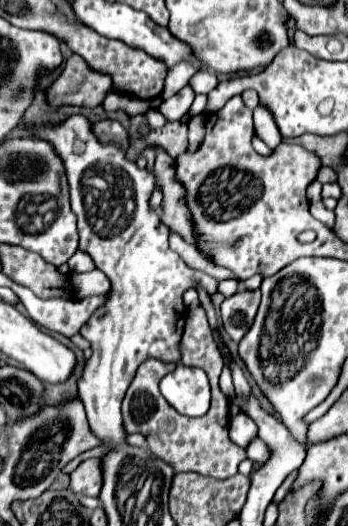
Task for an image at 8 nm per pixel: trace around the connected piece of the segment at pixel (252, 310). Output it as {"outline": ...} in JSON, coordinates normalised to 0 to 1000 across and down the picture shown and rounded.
{"outline":[[[701,549],[678,561],[644,568],[638,576],[638,614],[644,629],[661,637],[672,652],[690,652],[690,644],[713,633],[724,622],[724,610],[736,606],[747,580],[747,549]]]}

